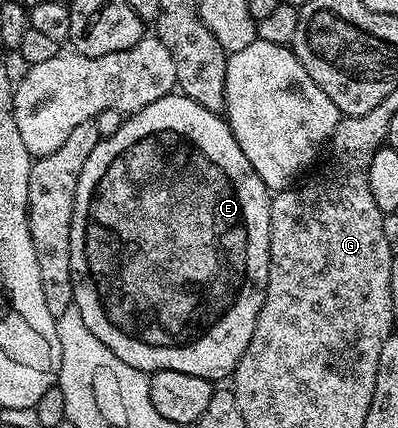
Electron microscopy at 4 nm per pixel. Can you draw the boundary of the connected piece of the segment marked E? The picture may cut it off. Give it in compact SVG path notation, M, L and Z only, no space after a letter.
M172 93L145 105L145 109L128 114L117 133L100 138L97 149L89 153L85 169L81 169L81 181L77 181L77 197L73 205L73 225L69 237L71 272L75 286L74 307L81 313L81 321L89 325L89 333L97 337L121 361L133 365L138 371L176 371L193 377L218 381L232 374L241 361L241 353L253 337L257 317L263 308L269 277L269 237L271 236L271 201L269 189L257 177L249 165L249 157L237 145L222 114L197 105L189 96Z

